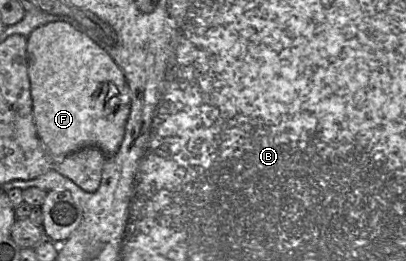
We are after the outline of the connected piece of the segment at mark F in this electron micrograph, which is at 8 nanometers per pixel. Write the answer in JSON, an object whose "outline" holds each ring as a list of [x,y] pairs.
{"outline":[[[64,21],[36,28],[27,37],[28,76],[36,133],[53,160],[62,160],[84,147],[96,147],[105,156],[117,153],[130,111],[130,92],[122,70],[109,54],[78,26]]]}

